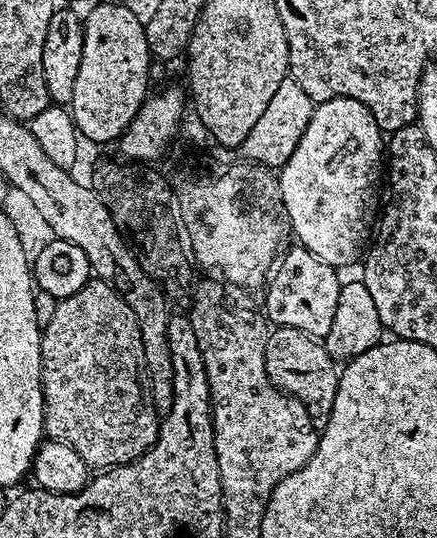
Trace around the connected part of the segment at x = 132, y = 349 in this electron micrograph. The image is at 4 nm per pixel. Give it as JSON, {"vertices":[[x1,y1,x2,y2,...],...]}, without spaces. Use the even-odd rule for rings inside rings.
{"vertices":[[91,278,89,283,84,285,84,289,76,289,72,297,64,297,53,304,54,312,50,315,50,320,45,320,42,331,42,430,49,438,67,443,85,461,90,469,109,469,119,467,125,463,131,463,134,459,139,459,147,449,151,447,158,436,160,426,159,416,154,410,154,404,148,394,147,384,144,382,144,371,140,366,144,364,144,345,140,341,140,329,136,321,136,313,126,304,122,296,112,284,101,278]]}

